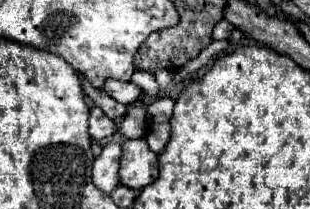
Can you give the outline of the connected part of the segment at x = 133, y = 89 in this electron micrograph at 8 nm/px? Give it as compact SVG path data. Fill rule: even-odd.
M108 80L104 84L104 92L120 104L134 104L142 96L140 86L136 86L134 82L122 82L122 80Z

